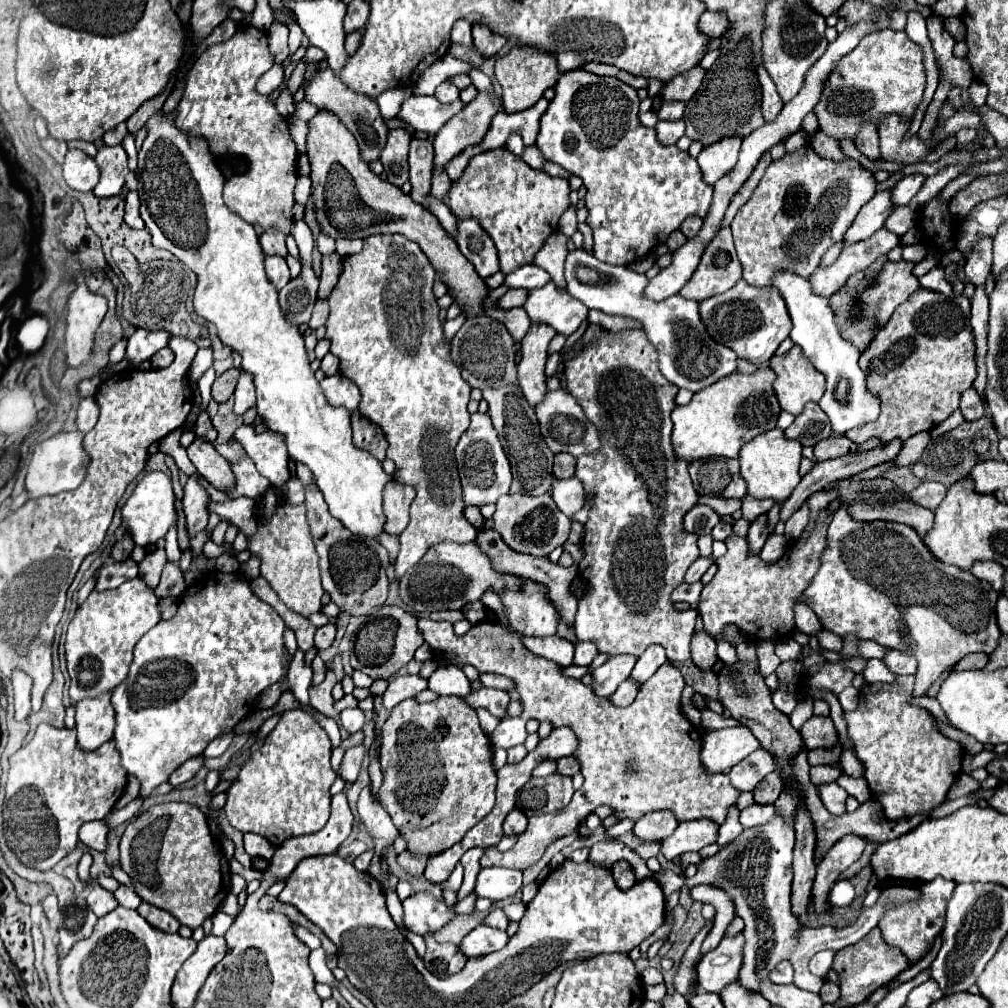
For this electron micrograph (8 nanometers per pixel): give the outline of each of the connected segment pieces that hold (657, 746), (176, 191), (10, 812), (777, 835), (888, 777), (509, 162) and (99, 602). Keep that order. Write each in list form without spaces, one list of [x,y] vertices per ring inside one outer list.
[[[421,617],[419,629],[423,631],[425,643],[433,649],[433,653],[437,657],[447,655],[449,659],[455,659],[457,667],[473,665],[479,673],[499,673],[499,675],[511,677],[517,683],[517,691],[519,691],[521,703],[523,703],[523,713],[519,717],[507,717],[497,725],[497,729],[491,733],[493,747],[509,749],[513,745],[523,745],[527,739],[526,723],[529,719],[551,721],[553,727],[561,727],[561,725],[573,727],[575,735],[579,737],[579,749],[575,751],[573,757],[577,757],[577,761],[581,763],[581,773],[585,777],[585,783],[579,791],[575,791],[573,801],[559,813],[545,813],[545,815],[531,817],[527,829],[519,835],[517,843],[509,851],[501,853],[497,847],[487,847],[481,857],[481,867],[509,867],[509,869],[523,871],[523,869],[535,865],[543,857],[545,849],[555,839],[577,831],[581,821],[585,821],[585,817],[591,811],[595,811],[599,805],[609,805],[615,809],[617,817],[621,817],[621,819],[629,817],[633,821],[637,821],[639,817],[643,817],[649,811],[671,809],[679,821],[707,817],[715,823],[723,823],[727,809],[737,801],[739,791],[735,791],[735,787],[731,787],[729,777],[721,775],[721,773],[709,773],[701,763],[701,733],[697,733],[697,727],[693,723],[689,723],[689,719],[681,713],[681,691],[683,691],[685,681],[673,663],[665,663],[663,667],[659,667],[659,671],[655,671],[655,675],[643,683],[639,695],[635,697],[635,701],[629,707],[615,707],[613,703],[609,703],[607,697],[595,695],[593,689],[585,687],[579,679],[567,677],[563,673],[563,667],[557,665],[555,661],[549,661],[545,657],[531,653],[523,645],[523,635],[509,629],[507,625],[481,621],[481,623],[473,625],[465,635],[455,635],[451,623]]]
[[[161,109],[155,115],[151,115],[145,123],[147,137],[139,149],[137,191],[141,197],[141,219],[145,221],[153,237],[153,245],[173,253],[197,275],[197,287],[193,297],[195,313],[217,327],[217,335],[227,347],[241,353],[241,367],[255,377],[257,413],[265,419],[271,431],[279,431],[285,435],[289,455],[295,461],[305,463],[313,471],[317,487],[321,489],[329,505],[329,513],[335,519],[339,519],[351,533],[379,541],[379,535],[385,533],[381,491],[389,481],[389,475],[383,471],[381,463],[371,453],[361,451],[353,445],[349,411],[343,407],[331,407],[319,391],[319,383],[313,371],[309,369],[309,361],[305,357],[303,335],[295,325],[283,319],[277,301],[277,291],[265,275],[265,255],[261,251],[253,225],[243,221],[223,203],[225,177],[217,167],[207,141],[203,137],[191,137],[183,133],[175,125],[175,117],[177,111],[163,113]]]
[[[41,723],[35,731],[35,737],[9,757],[9,779],[3,805],[5,839],[27,867],[41,871],[51,869],[77,847],[77,831],[83,823],[105,819],[111,813],[125,785],[127,771],[123,771],[123,767],[119,765],[119,751],[113,739],[103,743],[97,751],[81,751],[77,747],[75,729],[57,729],[53,725]]]
[[[779,811],[775,813],[775,819],[771,819],[765,825],[745,829],[737,839],[733,839],[729,845],[721,847],[713,857],[707,857],[701,861],[695,877],[687,879],[691,887],[695,885],[715,885],[723,889],[729,899],[735,905],[735,913],[743,917],[745,921],[745,949],[743,949],[743,967],[739,973],[741,985],[757,991],[759,989],[759,979],[767,977],[769,971],[783,959],[789,959],[795,965],[795,985],[805,991],[819,993],[826,979],[815,977],[809,973],[807,963],[809,959],[823,951],[839,951],[847,945],[857,943],[861,937],[865,937],[883,917],[883,913],[891,907],[917,901],[921,897],[921,891],[915,887],[905,887],[905,885],[891,885],[885,887],[877,899],[877,903],[869,909],[863,909],[857,921],[849,927],[835,929],[835,927],[819,927],[811,929],[805,927],[803,931],[797,931],[797,921],[791,915],[791,881],[793,881],[793,871],[791,871],[791,857],[793,857],[793,843],[795,843],[795,831],[793,823],[787,821]]]
[[[899,675],[893,683],[865,683],[859,693],[857,707],[853,711],[845,711],[843,715],[847,721],[847,737],[853,745],[853,753],[863,763],[865,779],[873,795],[881,801],[889,821],[909,819],[939,807],[961,771],[963,747],[939,731],[937,719],[927,709],[911,703],[913,681],[913,675]]]
[[[505,147],[475,155],[467,163],[461,179],[451,183],[443,203],[455,217],[479,221],[499,251],[499,265],[505,275],[533,263],[547,237],[559,229],[559,217],[571,205],[567,179],[527,167],[521,157]]]
[[[142,579],[129,580],[109,591],[91,591],[69,623],[65,641],[67,671],[71,675],[69,695],[73,703],[115,689],[127,677],[137,641],[159,621],[157,597]]]

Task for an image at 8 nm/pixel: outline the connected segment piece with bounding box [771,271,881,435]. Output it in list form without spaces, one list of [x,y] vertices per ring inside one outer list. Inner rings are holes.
[[[775,271],[775,277],[771,283],[779,289],[779,293],[787,303],[787,309],[793,321],[793,329],[789,335],[791,341],[803,349],[807,359],[827,379],[827,391],[821,397],[819,405],[827,413],[833,433],[843,435],[849,429],[875,421],[879,417],[879,407],[881,407],[879,395],[867,389],[867,373],[859,367],[861,353],[855,351],[855,347],[851,347],[851,343],[847,343],[839,335],[839,329],[835,327],[835,321],[833,321],[833,311],[829,307],[829,299],[815,295],[811,291],[809,281],[791,271]]]

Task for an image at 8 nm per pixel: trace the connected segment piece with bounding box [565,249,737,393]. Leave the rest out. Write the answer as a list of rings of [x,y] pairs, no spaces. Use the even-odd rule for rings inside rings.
[[[575,249],[567,255],[565,279],[567,279],[567,291],[575,299],[583,301],[585,307],[599,309],[607,315],[619,315],[639,321],[643,325],[649,343],[659,353],[661,373],[677,387],[695,393],[735,371],[737,355],[725,345],[715,343],[707,335],[705,325],[699,323],[699,301],[689,301],[683,299],[681,295],[673,295],[663,301],[653,301],[645,297],[645,287],[647,287],[645,275],[639,275],[629,267],[615,267],[601,263],[583,249]]]

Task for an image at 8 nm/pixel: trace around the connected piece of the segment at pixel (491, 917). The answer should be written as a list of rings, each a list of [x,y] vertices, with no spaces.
[[[497,907],[497,909],[493,909],[485,919],[483,919],[483,925],[489,925],[489,927],[501,927],[503,931],[507,929],[507,917],[505,917],[505,913]]]

